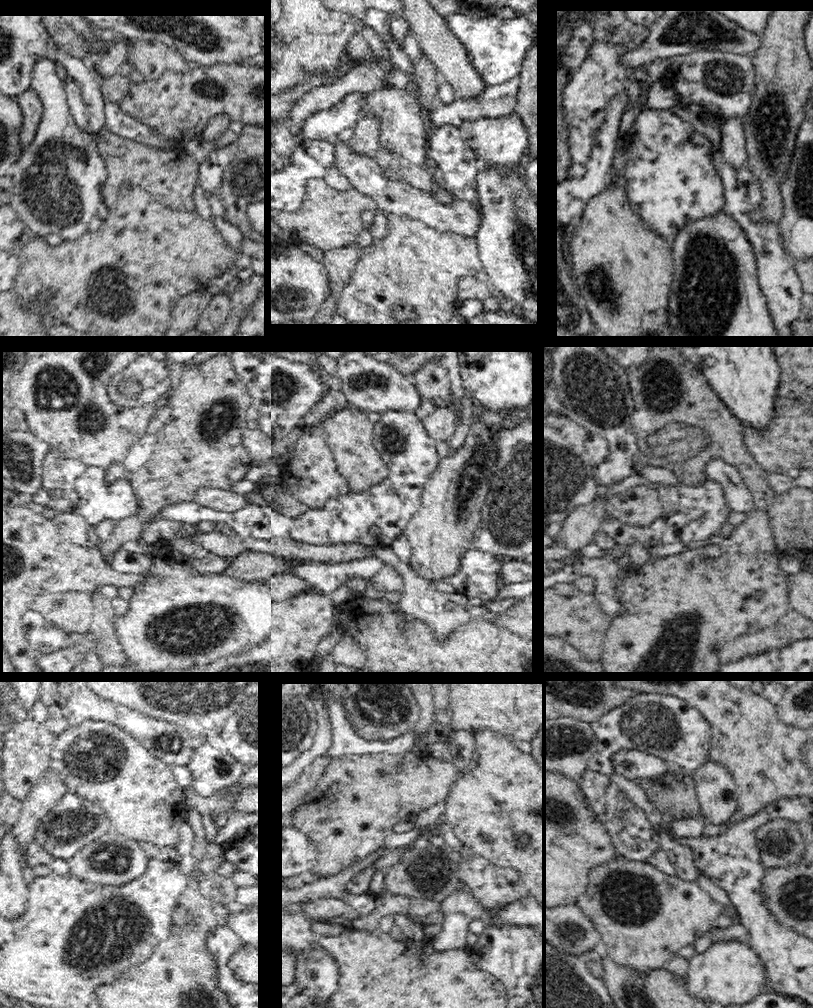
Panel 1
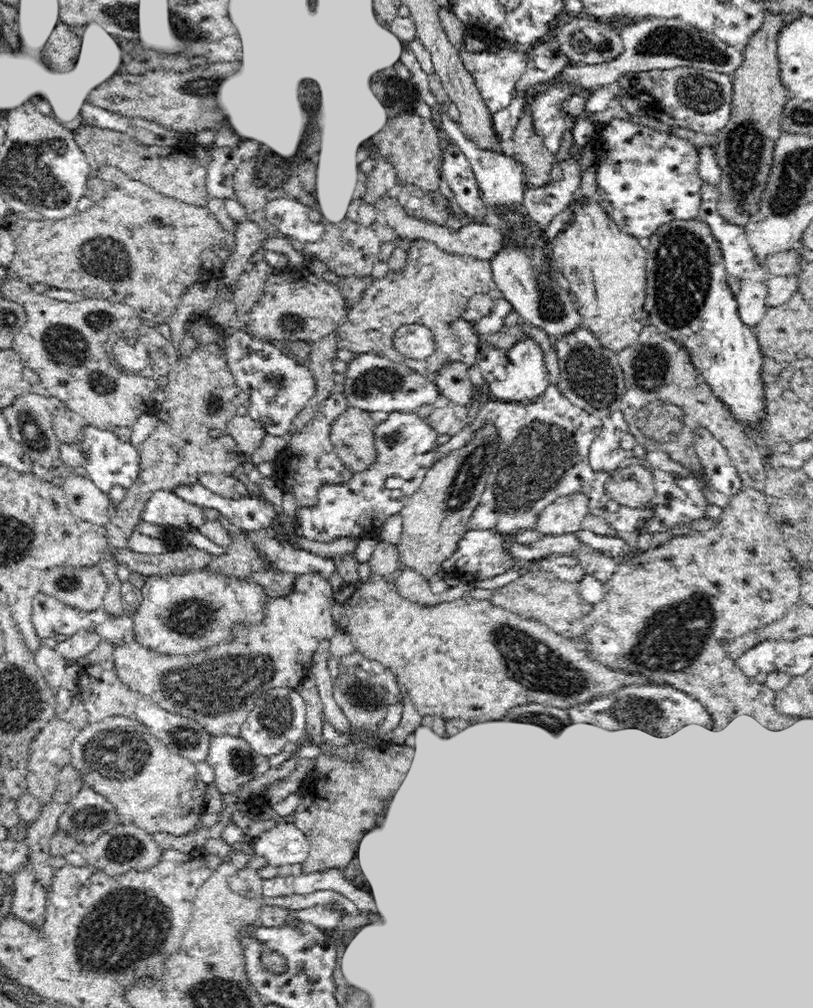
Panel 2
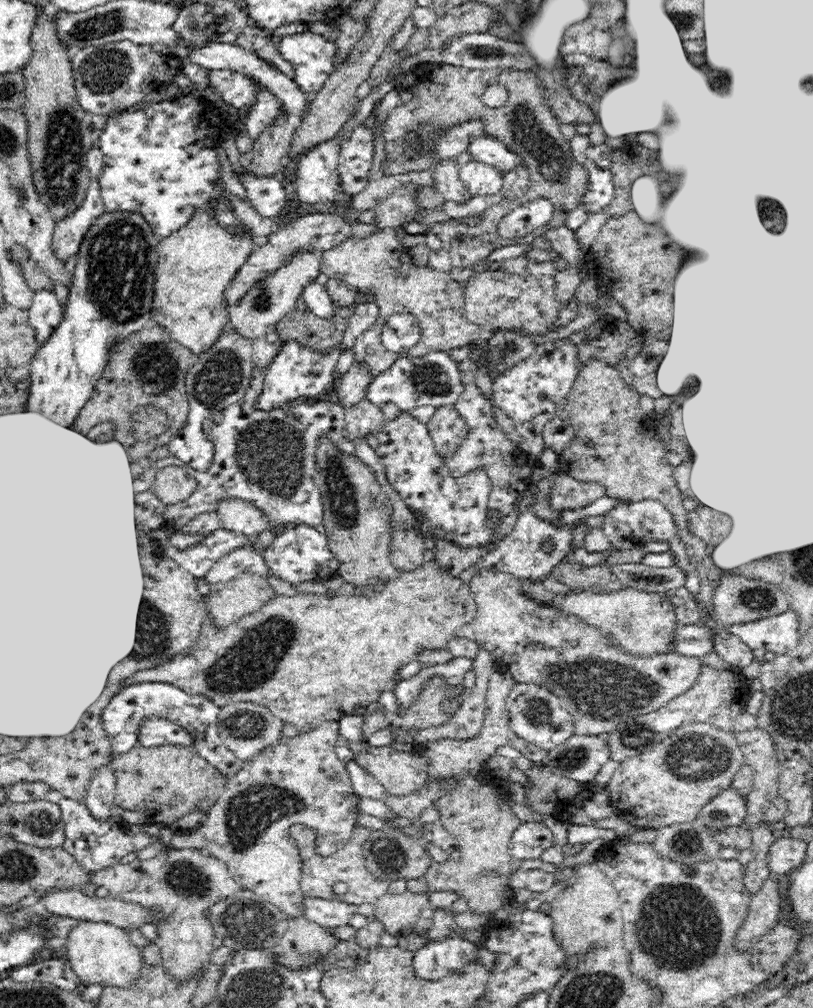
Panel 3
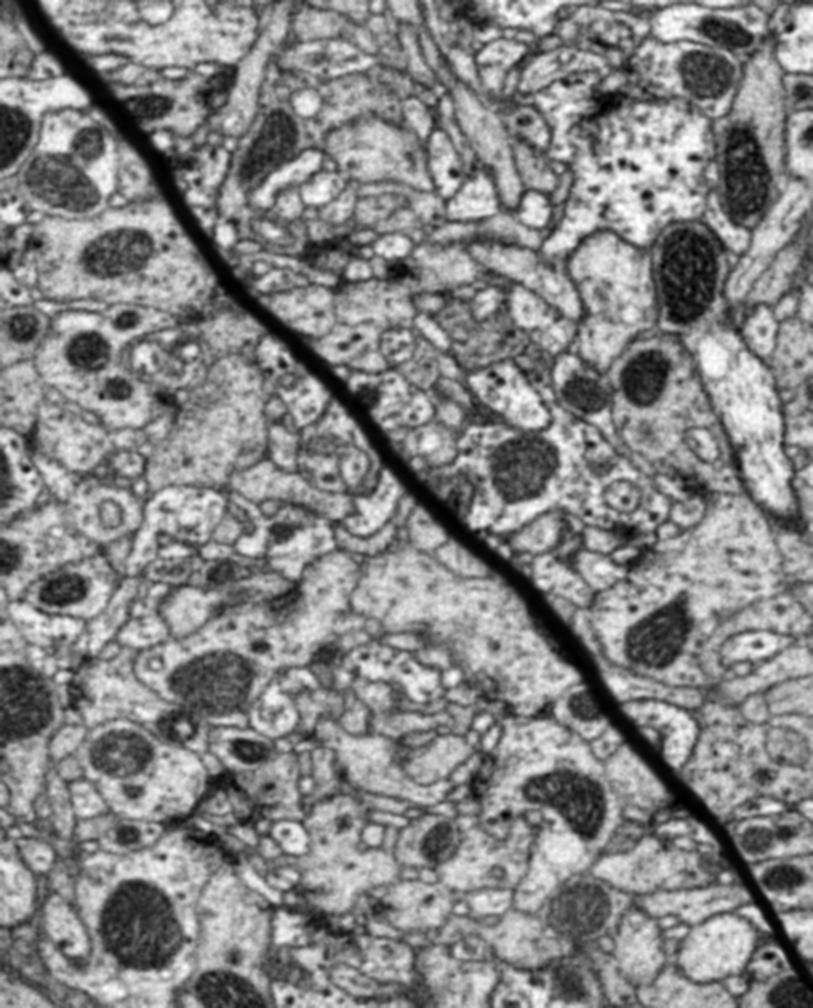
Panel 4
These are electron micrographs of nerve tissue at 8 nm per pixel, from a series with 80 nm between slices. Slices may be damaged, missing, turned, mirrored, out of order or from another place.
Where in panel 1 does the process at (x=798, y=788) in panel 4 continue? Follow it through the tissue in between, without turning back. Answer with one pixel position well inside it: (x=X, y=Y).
(x=680, y=607)

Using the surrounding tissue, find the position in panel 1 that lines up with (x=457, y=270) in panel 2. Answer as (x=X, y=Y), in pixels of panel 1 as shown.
(x=444, y=246)

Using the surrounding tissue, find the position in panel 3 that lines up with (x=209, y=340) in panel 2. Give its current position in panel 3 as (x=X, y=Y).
(x=598, y=349)

